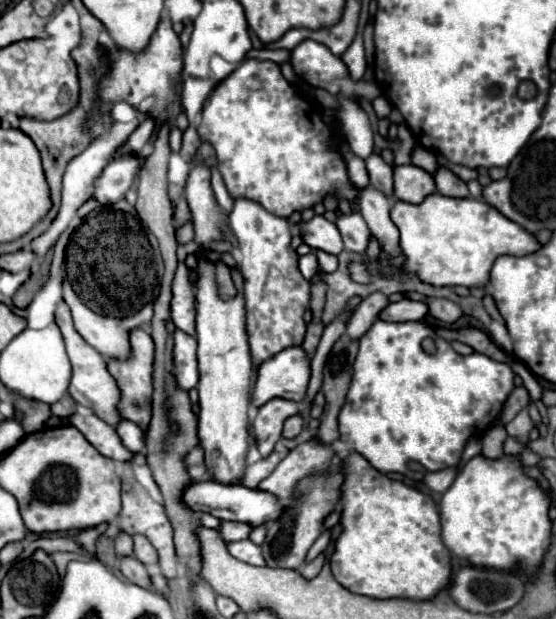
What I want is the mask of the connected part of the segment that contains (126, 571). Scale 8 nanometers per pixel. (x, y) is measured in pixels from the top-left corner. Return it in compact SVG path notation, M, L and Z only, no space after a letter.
M131 556L121 558L119 570L121 570L121 574L123 574L129 582L133 582L133 584L137 584L137 586L141 586L141 588L151 588L151 580L149 580L147 568L145 568L137 558L131 558Z

